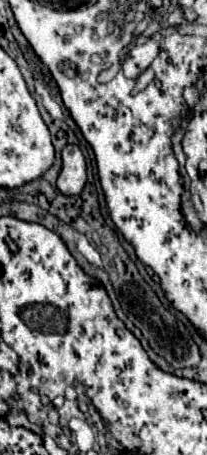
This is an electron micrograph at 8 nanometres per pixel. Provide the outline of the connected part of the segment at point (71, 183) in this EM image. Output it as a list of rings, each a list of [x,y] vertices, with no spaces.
[[[77,145],[63,149],[63,167],[57,177],[57,189],[63,195],[79,195],[85,187],[85,157]]]

